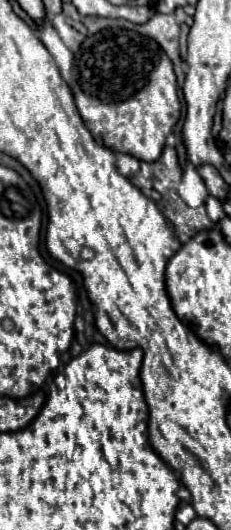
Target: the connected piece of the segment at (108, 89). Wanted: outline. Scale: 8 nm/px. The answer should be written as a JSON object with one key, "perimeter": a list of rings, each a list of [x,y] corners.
{"perimeter":[[[119,26],[103,28],[93,36],[87,36],[79,44],[79,50],[75,52],[75,72],[77,72],[73,74],[73,88],[77,88],[73,90],[75,104],[91,136],[115,152],[131,154],[143,162],[155,162],[161,156],[167,134],[172,133],[173,126],[181,116],[173,64],[167,58],[167,54],[159,48],[159,44],[129,28]]]}

